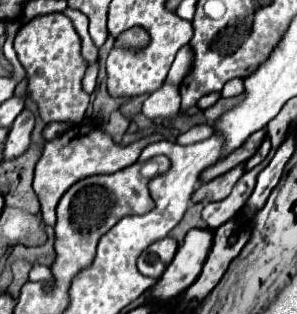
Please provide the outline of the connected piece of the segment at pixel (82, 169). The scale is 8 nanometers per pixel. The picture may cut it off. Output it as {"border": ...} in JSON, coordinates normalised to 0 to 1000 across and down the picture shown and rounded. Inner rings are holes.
{"border":[[[249,398],[229,411],[215,430],[202,430],[148,459],[141,500],[121,519],[121,551],[114,551],[114,608],[128,621],[128,640],[141,653],[141,691],[155,717],[189,710],[189,653],[202,627],[269,570],[303,564],[303,557],[337,557],[337,551],[391,551],[397,538],[418,538],[444,519],[458,519],[471,481],[519,449],[539,449],[539,430],[519,430],[505,443],[478,443],[458,455],[438,455],[424,468],[384,455],[350,417],[330,404],[296,404],[296,398]]]}

